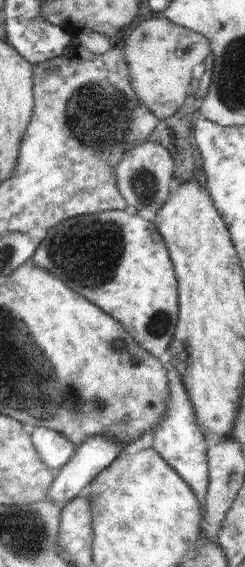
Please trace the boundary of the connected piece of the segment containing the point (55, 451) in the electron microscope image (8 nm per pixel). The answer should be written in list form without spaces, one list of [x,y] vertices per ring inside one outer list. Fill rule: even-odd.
[[[35,427],[30,438],[41,462],[56,472],[71,460],[75,452],[75,446],[63,434],[55,430]]]

